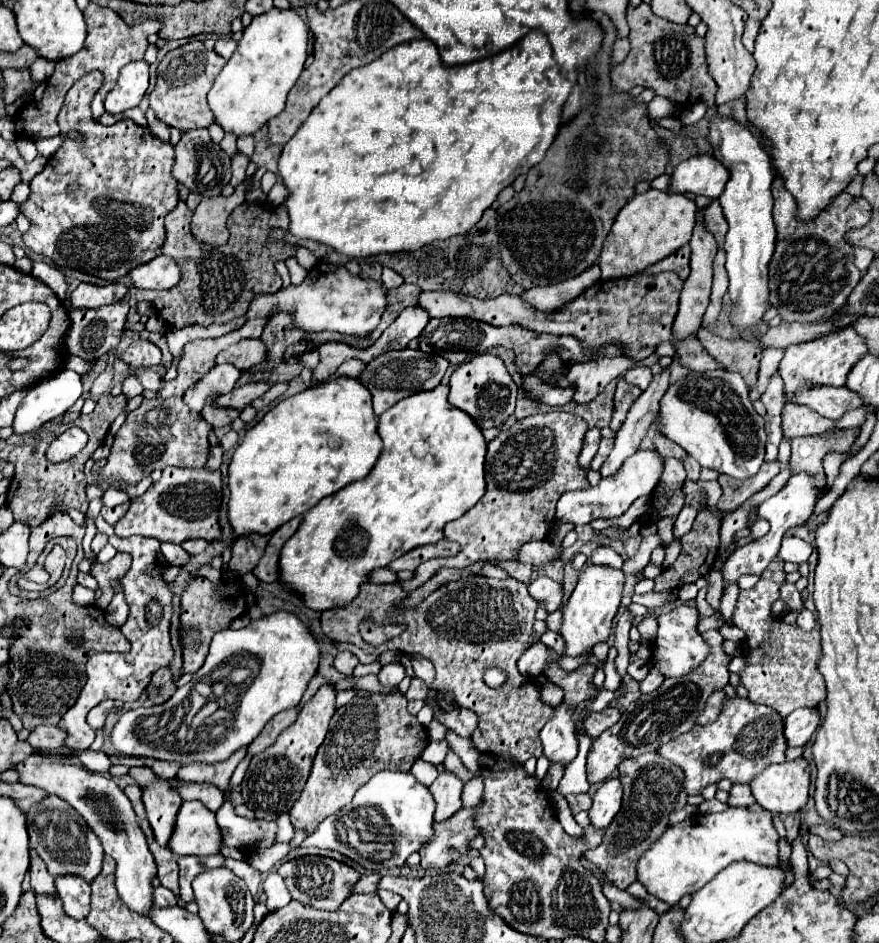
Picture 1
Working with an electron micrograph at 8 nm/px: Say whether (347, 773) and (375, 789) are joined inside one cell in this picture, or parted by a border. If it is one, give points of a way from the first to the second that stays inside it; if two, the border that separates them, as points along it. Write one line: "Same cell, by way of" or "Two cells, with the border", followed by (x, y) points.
Two cells, with the border (308, 834), (315, 832), (323, 819), (349, 805), (355, 793), (365, 783), (368, 783), (371, 777), (379, 774), (379, 771), (410, 772)

